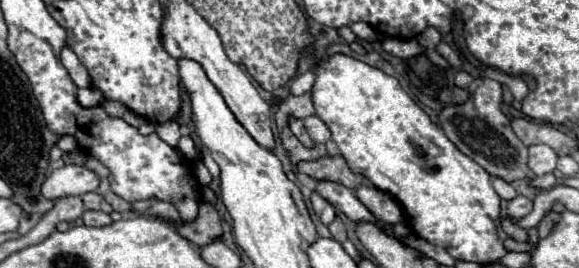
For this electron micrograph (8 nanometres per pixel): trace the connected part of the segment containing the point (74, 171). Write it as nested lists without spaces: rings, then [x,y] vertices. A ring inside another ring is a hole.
[[[65,165],[61,169],[55,169],[43,181],[41,195],[45,199],[55,201],[69,195],[83,195],[95,191],[97,187],[99,187],[99,177],[93,171],[79,165]]]

